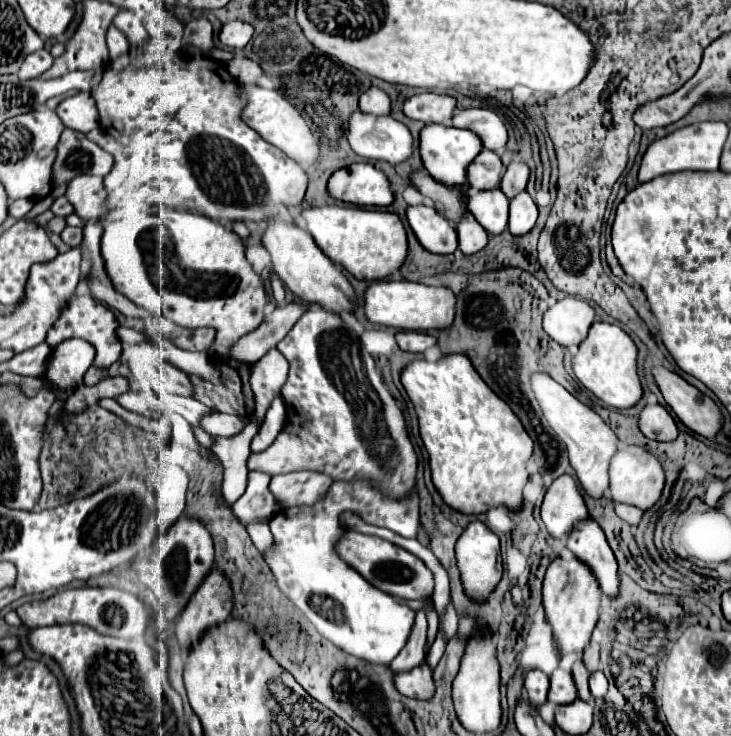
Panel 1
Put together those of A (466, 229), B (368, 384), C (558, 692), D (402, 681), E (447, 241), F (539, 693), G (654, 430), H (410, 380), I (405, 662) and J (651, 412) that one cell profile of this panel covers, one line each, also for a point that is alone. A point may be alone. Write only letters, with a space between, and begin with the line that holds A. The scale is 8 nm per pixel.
A
B
C
D
E
F
G J
H
I

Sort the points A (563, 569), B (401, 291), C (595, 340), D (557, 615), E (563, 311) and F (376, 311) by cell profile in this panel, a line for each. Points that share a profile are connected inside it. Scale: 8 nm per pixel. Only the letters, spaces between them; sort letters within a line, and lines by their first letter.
A D
B F
C
E

